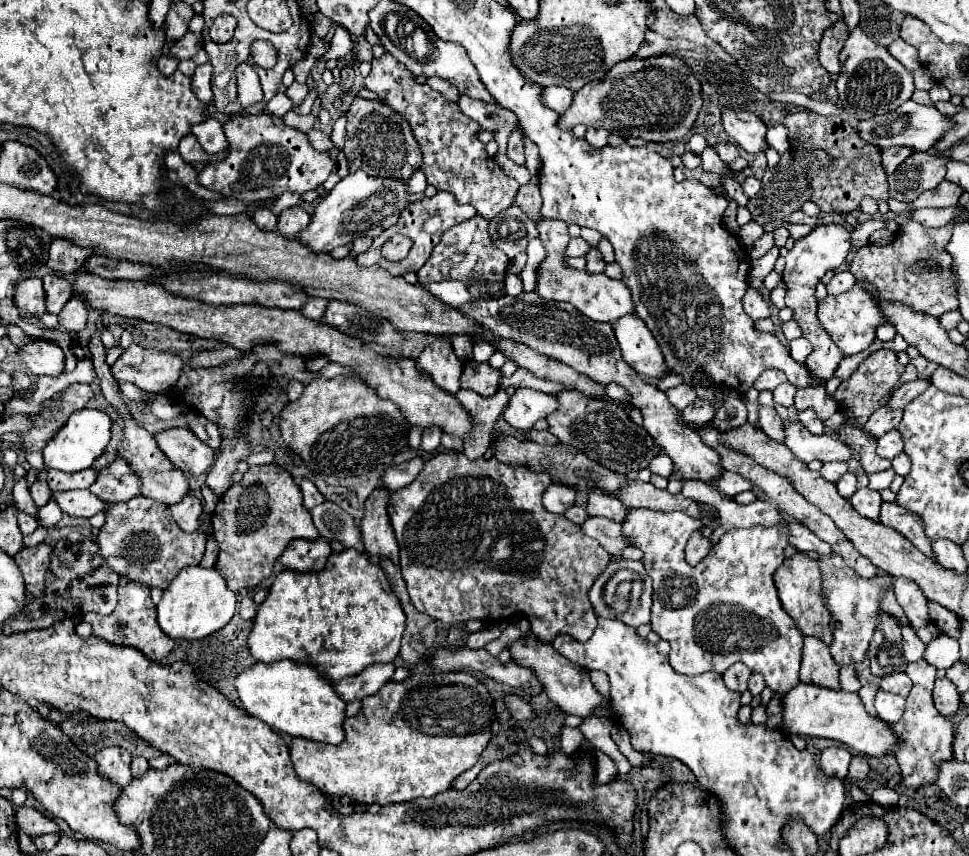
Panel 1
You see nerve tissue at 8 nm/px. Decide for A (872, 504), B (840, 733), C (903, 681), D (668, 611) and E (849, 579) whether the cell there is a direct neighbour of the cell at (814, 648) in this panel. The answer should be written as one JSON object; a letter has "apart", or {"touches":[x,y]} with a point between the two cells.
{"A":"apart","B":{"touches":[818,685]},"C":"apart","D":{"touches":[800,657]},"E":{"touches":[832,657]}}

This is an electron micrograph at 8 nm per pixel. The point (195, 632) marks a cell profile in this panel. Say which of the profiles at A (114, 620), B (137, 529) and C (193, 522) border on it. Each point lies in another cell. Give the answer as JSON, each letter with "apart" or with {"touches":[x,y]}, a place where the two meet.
{"A":{"touches":[160,627]},"B":{"touches":[179,572]},"C":"apart"}

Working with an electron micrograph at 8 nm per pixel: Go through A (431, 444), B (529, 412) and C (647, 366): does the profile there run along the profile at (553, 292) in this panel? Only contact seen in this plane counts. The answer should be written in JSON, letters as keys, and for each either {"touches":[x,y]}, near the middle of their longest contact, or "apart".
{"A":"apart","B":"apart","C":{"touches":[622,317]}}

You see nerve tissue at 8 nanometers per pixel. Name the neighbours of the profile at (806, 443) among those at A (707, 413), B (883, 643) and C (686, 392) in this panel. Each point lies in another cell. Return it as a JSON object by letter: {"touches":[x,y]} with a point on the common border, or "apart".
{"A":"apart","B":"apart","C":"apart"}

